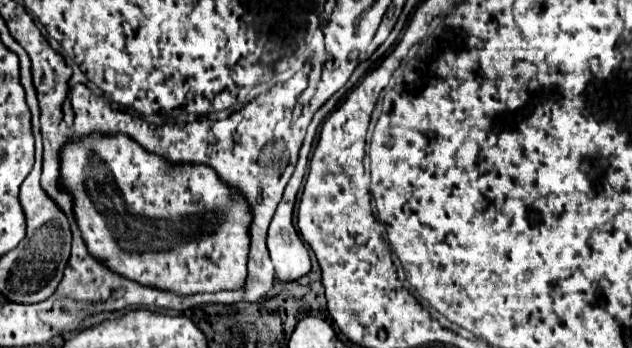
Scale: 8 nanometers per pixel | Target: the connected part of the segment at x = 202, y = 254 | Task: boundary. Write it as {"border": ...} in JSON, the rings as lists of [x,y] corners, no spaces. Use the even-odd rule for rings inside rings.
{"border":[[[90,133],[68,141],[60,149],[60,189],[72,197],[74,217],[88,253],[110,271],[180,297],[244,287],[252,209],[248,199],[224,183],[212,167],[196,163],[172,165],[124,133],[112,133],[108,137]]]}

